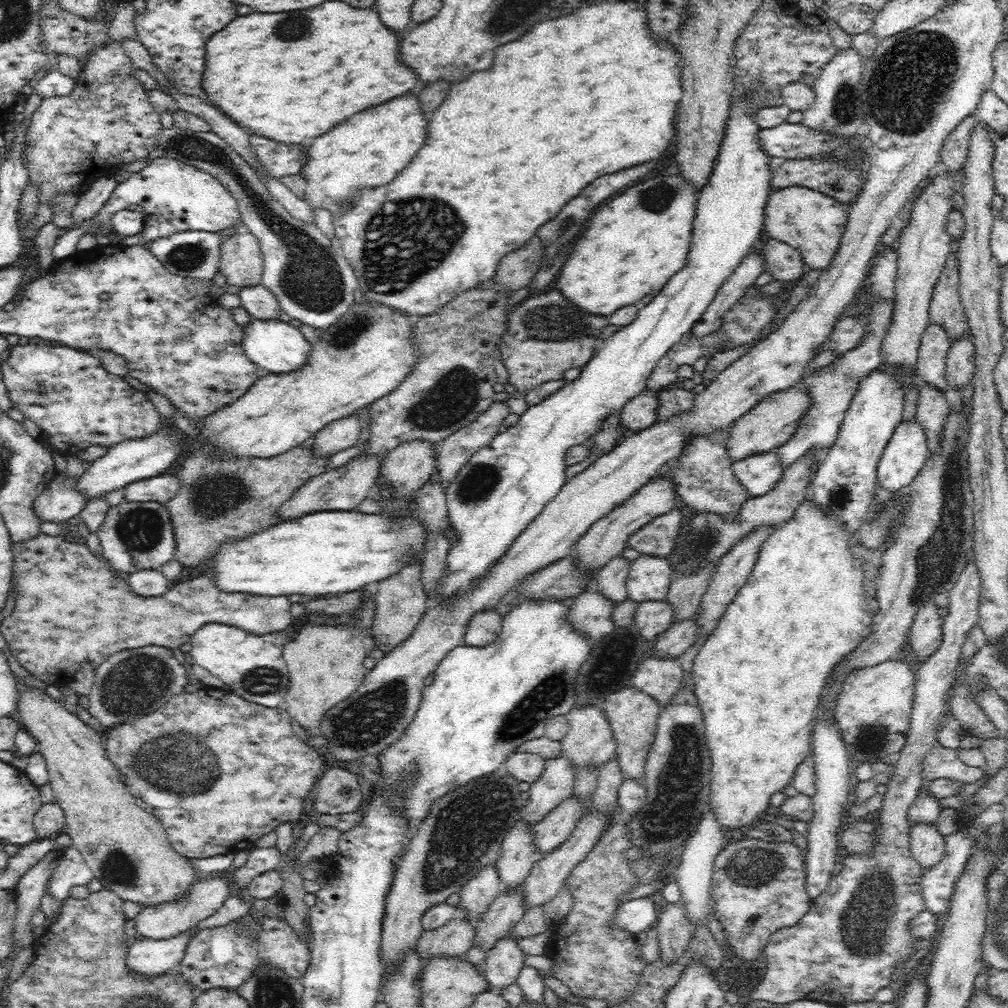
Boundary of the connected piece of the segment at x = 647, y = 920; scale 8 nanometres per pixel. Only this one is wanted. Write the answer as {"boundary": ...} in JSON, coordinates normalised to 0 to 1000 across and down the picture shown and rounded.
{"boundary":[[[644,890],[619,894],[612,902],[608,911],[608,919],[618,921],[629,928],[643,924],[651,918],[654,906],[649,901],[649,894]]]}

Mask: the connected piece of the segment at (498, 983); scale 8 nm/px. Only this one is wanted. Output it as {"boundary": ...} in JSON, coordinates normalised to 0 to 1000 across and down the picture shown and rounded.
{"boundary":[[[506,929],[491,936],[483,944],[482,962],[478,964],[484,977],[496,983],[505,976],[512,975],[520,958],[520,947],[516,938]]]}

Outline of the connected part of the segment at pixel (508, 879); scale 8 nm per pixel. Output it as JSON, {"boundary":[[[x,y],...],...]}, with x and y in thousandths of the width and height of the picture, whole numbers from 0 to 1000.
{"boundary":[[[514,814],[500,830],[496,851],[490,857],[495,866],[497,884],[507,884],[512,878],[518,878],[530,856],[538,853],[528,830],[528,821],[529,818]]]}

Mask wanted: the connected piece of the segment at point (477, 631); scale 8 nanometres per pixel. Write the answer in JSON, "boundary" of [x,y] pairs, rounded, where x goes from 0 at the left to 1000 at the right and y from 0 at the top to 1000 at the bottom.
{"boundary":[[[486,603],[486,605],[474,607],[465,617],[459,639],[479,642],[490,637],[496,630],[499,613],[492,603]]]}

